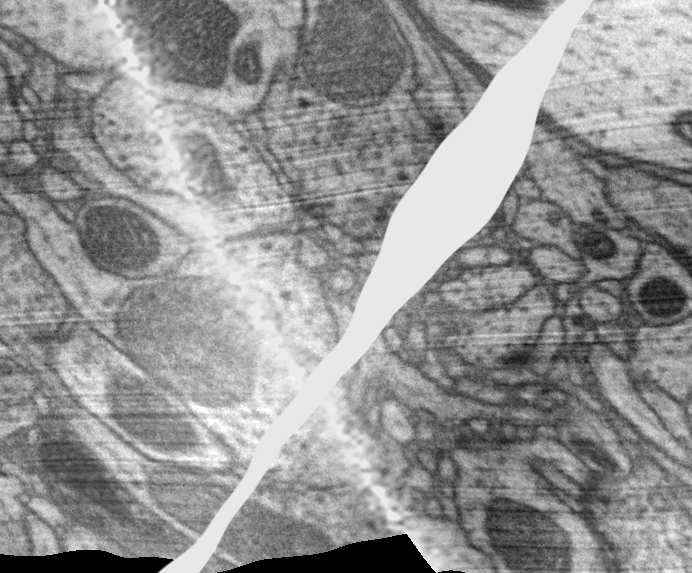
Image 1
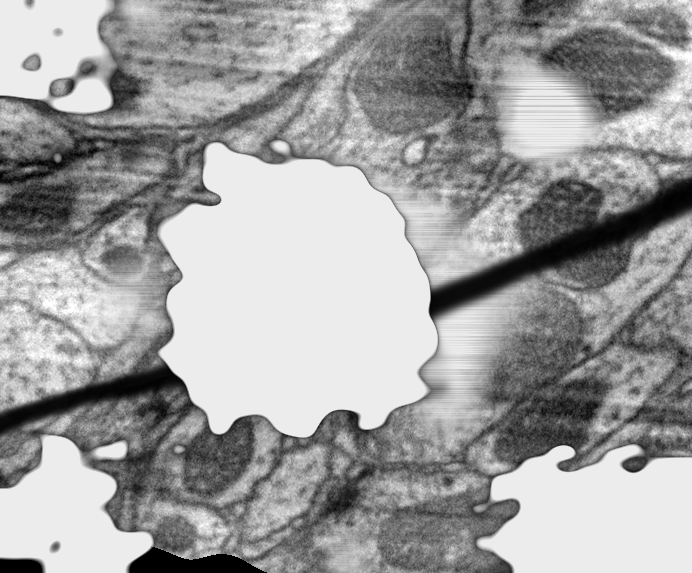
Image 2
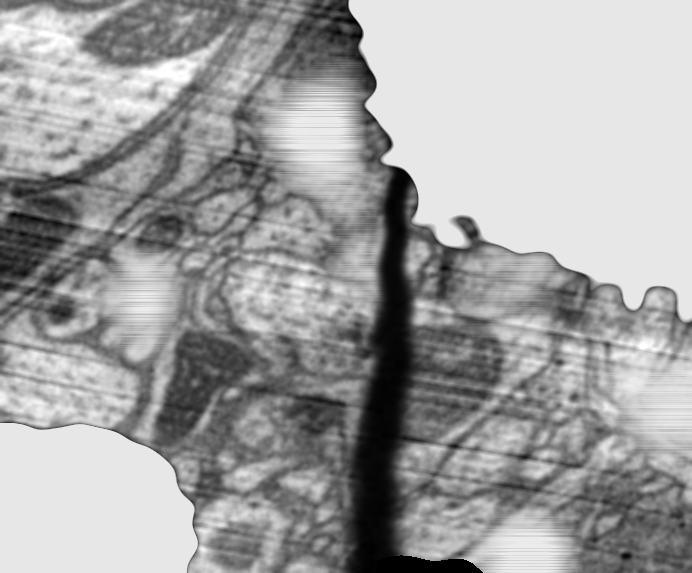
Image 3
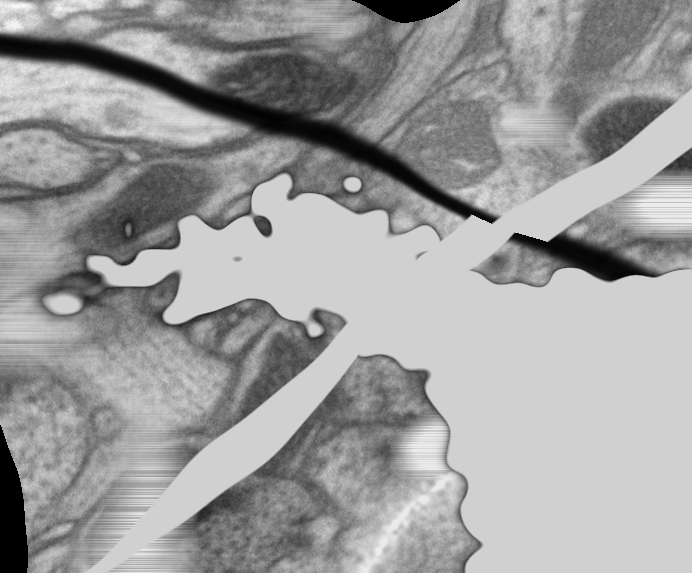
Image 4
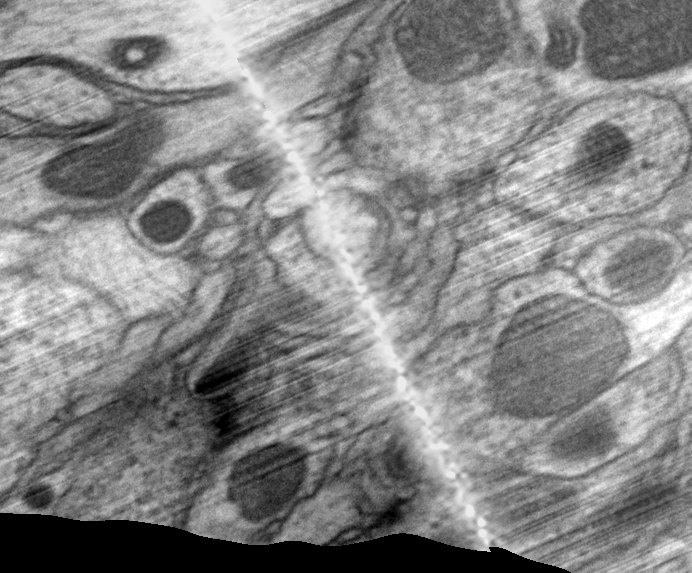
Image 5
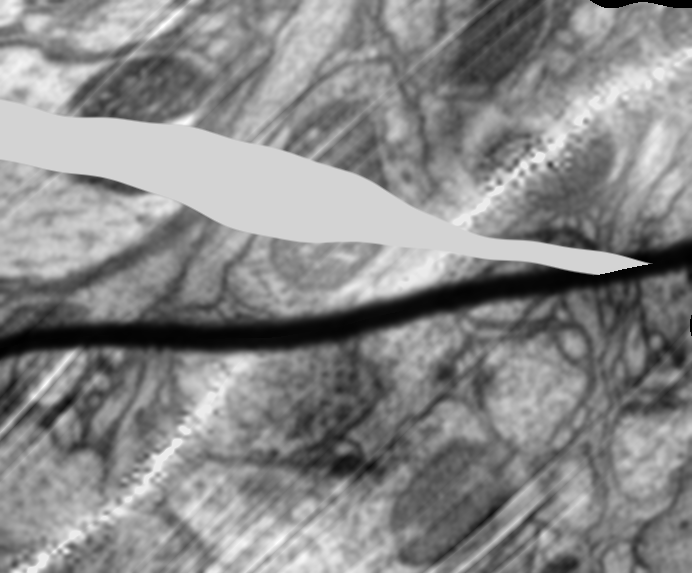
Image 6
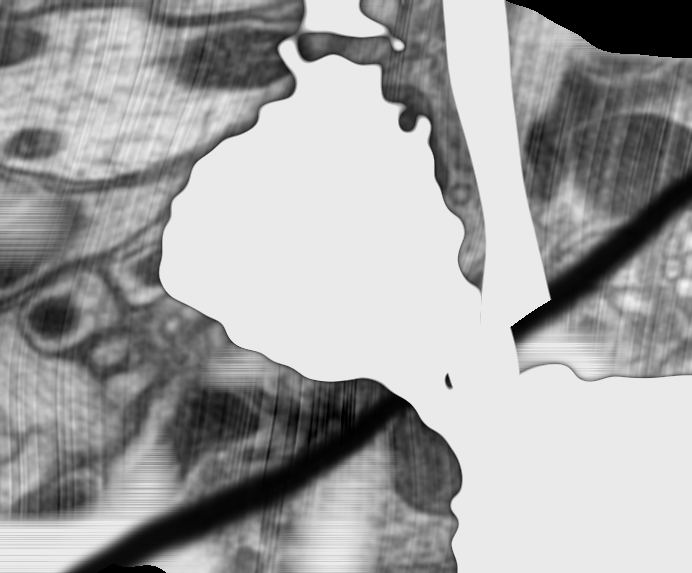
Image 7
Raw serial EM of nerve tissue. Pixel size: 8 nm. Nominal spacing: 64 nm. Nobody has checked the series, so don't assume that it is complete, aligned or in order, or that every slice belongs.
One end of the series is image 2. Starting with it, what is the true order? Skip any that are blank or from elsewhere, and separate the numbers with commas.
2, 1, 5, 7, 3, 4, 6

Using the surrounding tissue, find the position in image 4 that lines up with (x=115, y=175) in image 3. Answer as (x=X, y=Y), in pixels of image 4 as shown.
(x=243, y=159)

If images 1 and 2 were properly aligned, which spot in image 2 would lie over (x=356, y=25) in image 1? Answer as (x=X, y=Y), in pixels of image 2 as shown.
(x=409, y=51)

